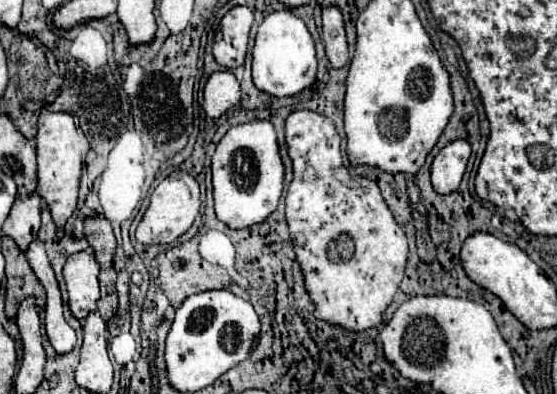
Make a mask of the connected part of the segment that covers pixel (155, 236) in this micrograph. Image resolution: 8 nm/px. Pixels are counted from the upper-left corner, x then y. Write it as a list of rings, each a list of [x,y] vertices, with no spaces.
[[[172,171],[152,193],[150,205],[136,229],[136,239],[144,245],[166,245],[176,241],[180,235],[184,235],[200,209],[200,187],[192,175],[186,171]]]

